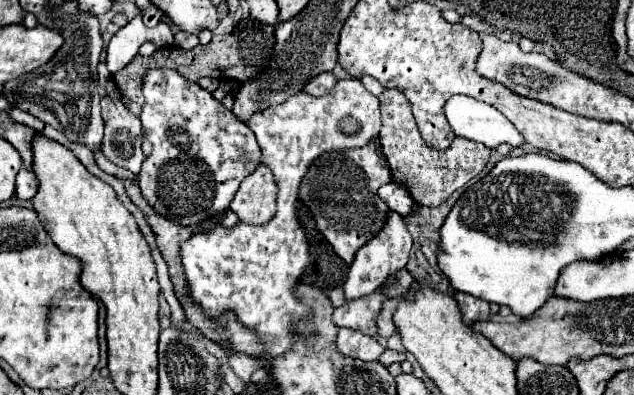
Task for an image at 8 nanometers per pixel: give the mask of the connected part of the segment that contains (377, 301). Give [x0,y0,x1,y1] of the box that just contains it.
[334,291,384,335]

